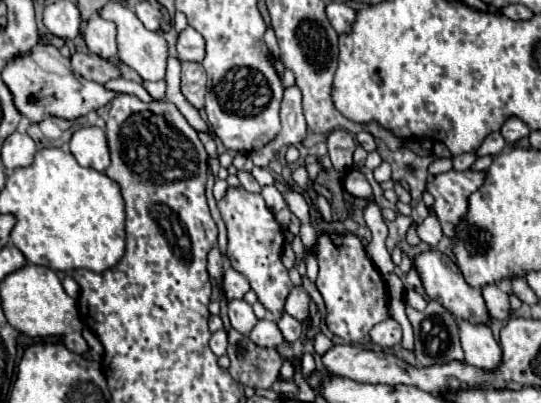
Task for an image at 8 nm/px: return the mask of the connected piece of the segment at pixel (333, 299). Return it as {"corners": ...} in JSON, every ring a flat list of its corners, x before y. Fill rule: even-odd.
{"corners":[[323,229,317,237,313,253,319,263,319,277,315,285,325,301,325,323,329,331,339,335,345,343,371,343,371,327,389,319,391,313,385,279,367,257,361,237,351,231,337,233,333,229]]}

